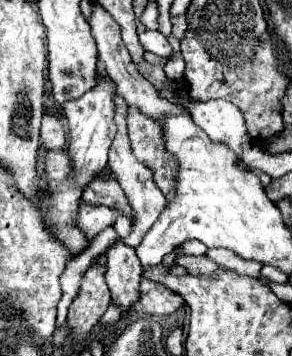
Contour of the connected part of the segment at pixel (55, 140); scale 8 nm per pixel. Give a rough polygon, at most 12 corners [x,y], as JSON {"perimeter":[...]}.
{"perimeter":[[44,116],[40,138],[48,150],[64,150],[66,136],[56,116]]}

